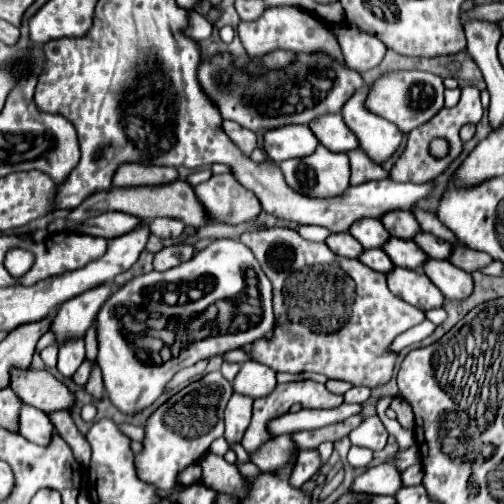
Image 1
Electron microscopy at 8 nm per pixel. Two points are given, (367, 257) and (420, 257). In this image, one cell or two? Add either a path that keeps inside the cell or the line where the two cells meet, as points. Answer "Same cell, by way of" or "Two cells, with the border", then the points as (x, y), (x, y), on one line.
Two cells, with the border (381, 248), (382, 250), (384, 250), (384, 252), (386, 252), (386, 254), (388, 254), (388, 258), (394, 263), (395, 267)

